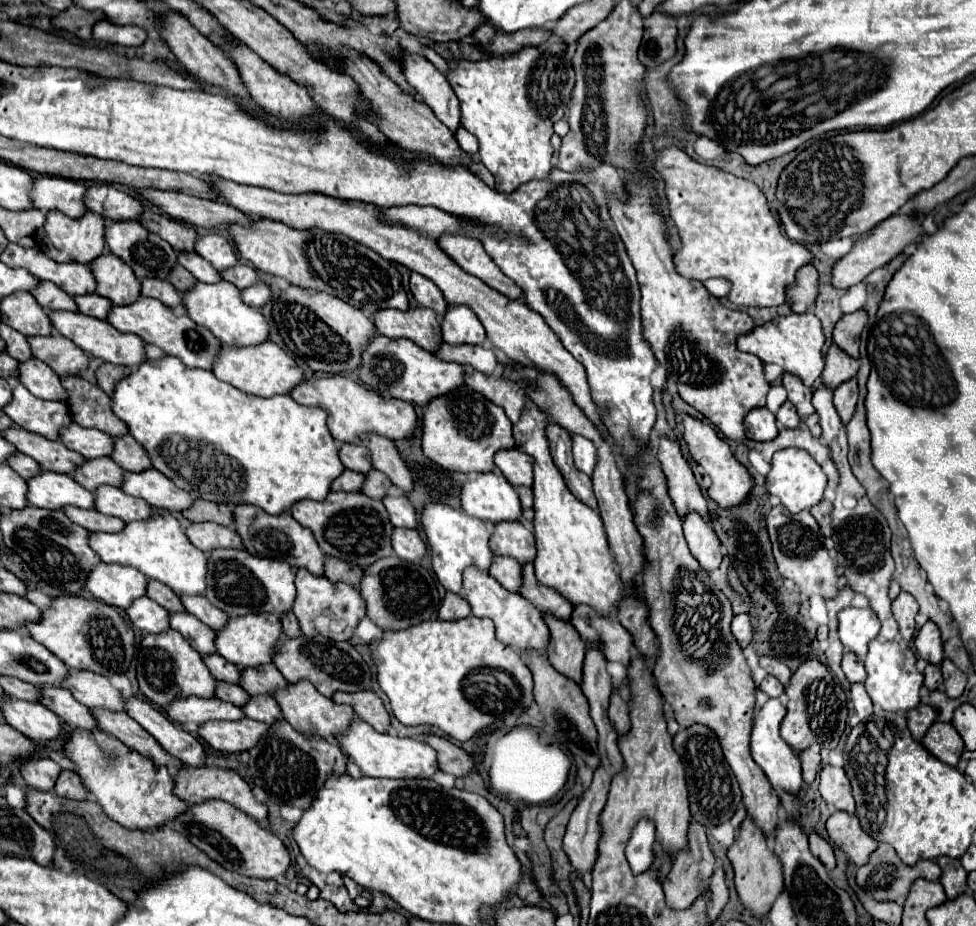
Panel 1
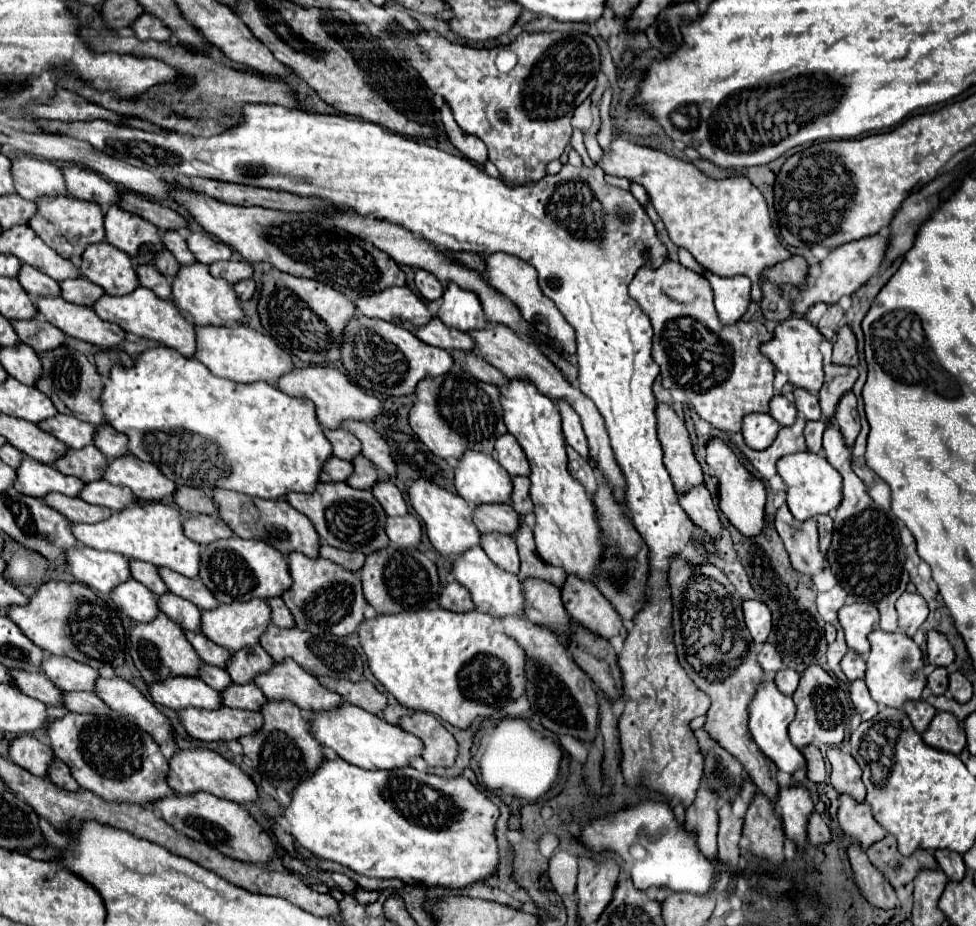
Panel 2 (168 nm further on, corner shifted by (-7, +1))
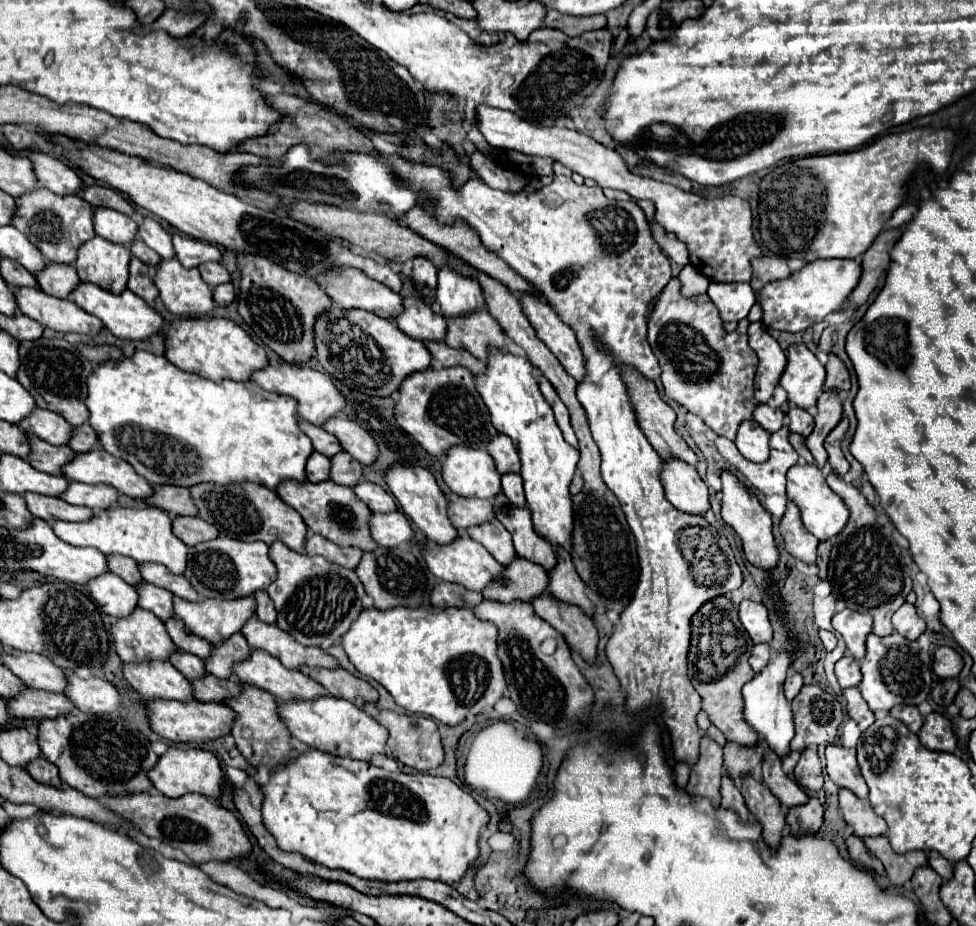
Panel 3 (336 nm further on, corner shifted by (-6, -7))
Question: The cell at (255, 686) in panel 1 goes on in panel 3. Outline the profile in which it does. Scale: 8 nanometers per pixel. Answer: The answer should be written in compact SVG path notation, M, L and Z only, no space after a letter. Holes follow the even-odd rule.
M234 633L222 645L212 645L210 657L204 661L206 671L220 679L228 679L232 675L232 665L250 655L250 645L242 637L242 633Z

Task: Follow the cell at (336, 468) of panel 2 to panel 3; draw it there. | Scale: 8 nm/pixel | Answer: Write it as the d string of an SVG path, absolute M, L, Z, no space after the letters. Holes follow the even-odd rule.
M312 453L310 461L306 461L306 479L310 483L320 483L330 477L330 459L322 453Z

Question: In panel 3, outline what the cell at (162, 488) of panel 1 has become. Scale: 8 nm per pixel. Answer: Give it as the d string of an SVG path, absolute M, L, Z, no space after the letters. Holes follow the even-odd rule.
M90 449L86 453L76 455L72 461L68 461L62 467L62 475L70 481L82 481L82 483L106 483L116 487L120 493L132 497L132 499L146 499L152 495L152 485L142 479L138 473L134 473L132 465L112 457L104 449Z

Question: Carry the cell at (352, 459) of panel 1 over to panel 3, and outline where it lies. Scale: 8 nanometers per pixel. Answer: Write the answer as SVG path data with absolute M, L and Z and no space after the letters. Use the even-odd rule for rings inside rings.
M298 419L298 425L300 425L300 429L310 437L312 447L314 447L318 453L322 453L322 455L326 455L326 457L332 457L332 455L336 455L338 451L342 451L342 447L340 447L340 443L336 441L336 437L330 435L328 431L324 431L322 427L314 427L314 425L310 425L308 421L302 421L302 419Z

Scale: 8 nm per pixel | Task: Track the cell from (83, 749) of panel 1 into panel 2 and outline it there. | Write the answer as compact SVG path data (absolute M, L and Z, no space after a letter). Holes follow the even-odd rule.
M67 713L49 725L47 735L55 757L71 769L75 781L83 789L107 801L153 805L159 799L175 795L167 785L169 761L161 753L159 745L149 733L119 715Z

